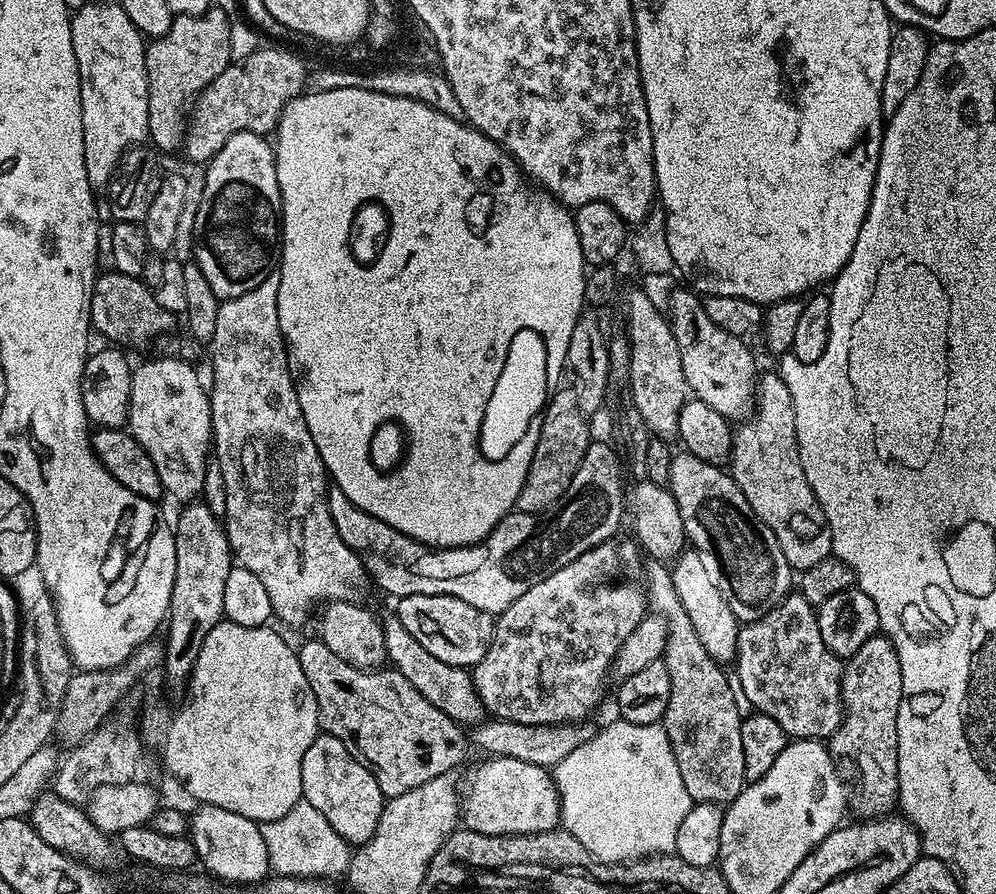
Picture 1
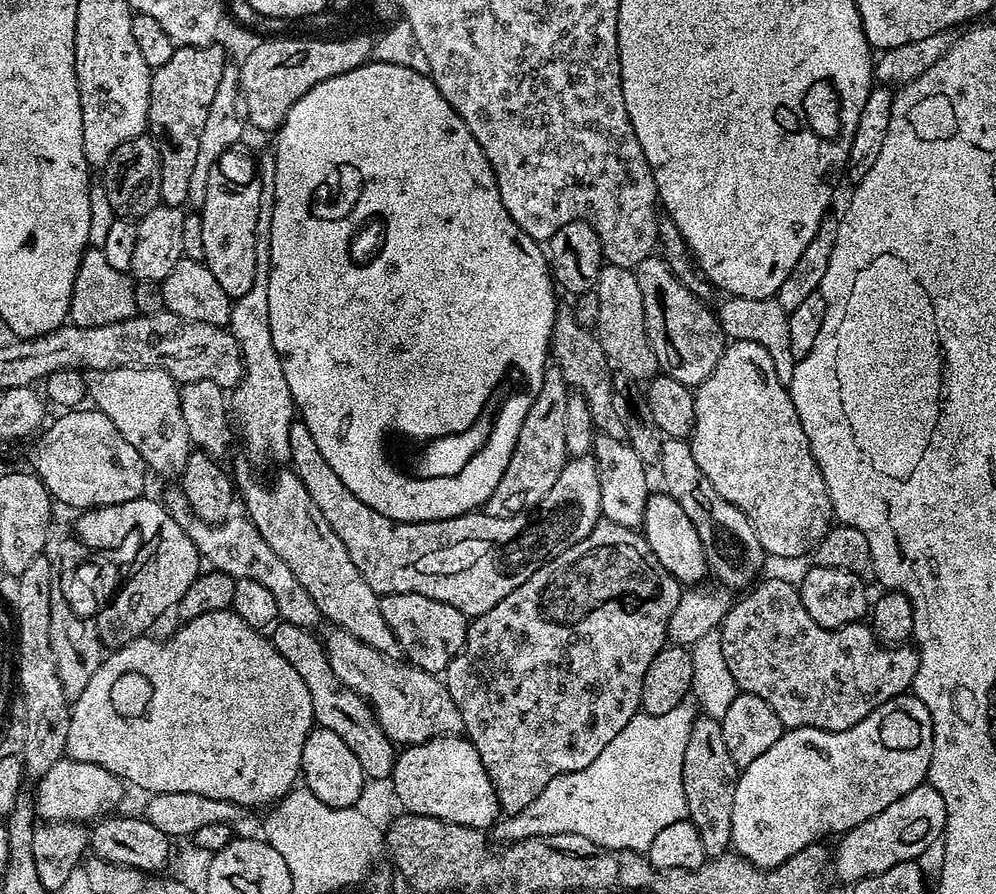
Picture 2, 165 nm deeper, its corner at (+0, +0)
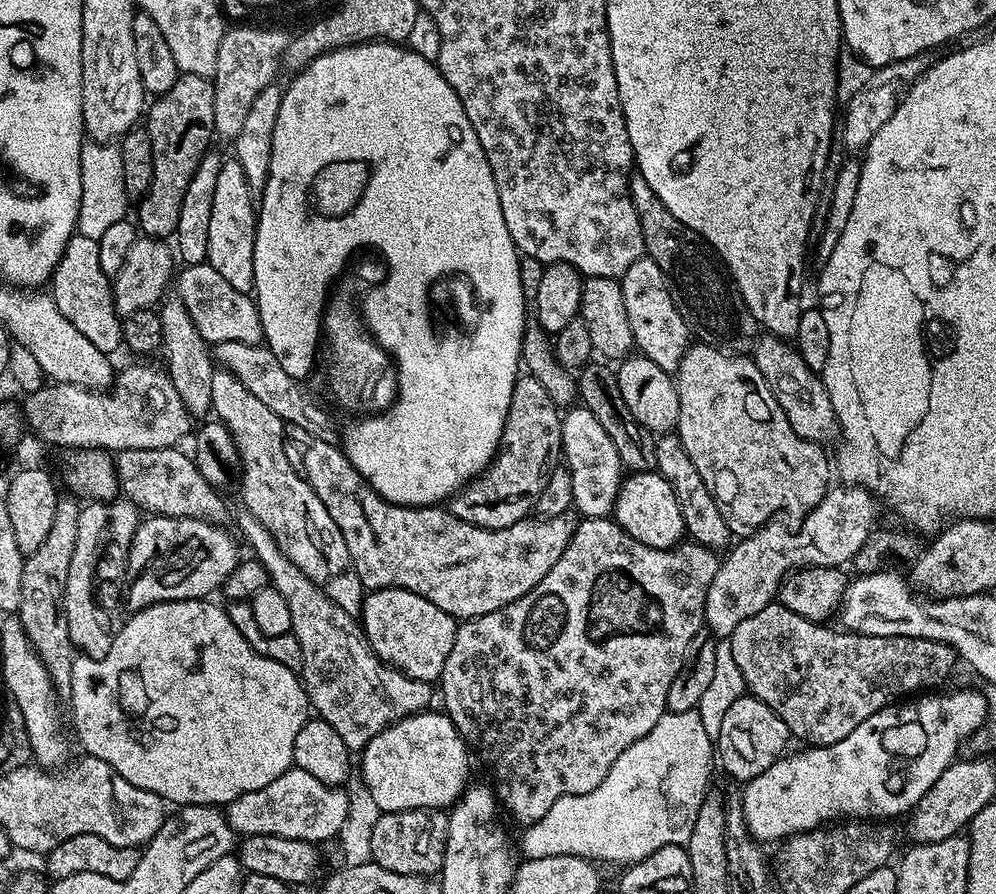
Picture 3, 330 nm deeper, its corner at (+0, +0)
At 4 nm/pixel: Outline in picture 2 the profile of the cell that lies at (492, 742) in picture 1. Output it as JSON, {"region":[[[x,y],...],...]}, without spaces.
{"region":[[[334,628],[324,645],[331,669],[340,682],[363,697],[372,707],[380,728],[393,743],[404,746],[422,744],[440,736],[461,735],[462,716],[447,685],[433,673],[412,664],[400,663],[366,646],[348,631]]]}

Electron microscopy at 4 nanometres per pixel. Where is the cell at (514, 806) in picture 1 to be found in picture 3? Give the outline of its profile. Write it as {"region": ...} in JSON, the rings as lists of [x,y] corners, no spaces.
{"region":[[[420,711],[390,725],[364,747],[358,772],[381,813],[415,808],[448,810],[464,795],[469,783],[469,745],[447,714],[432,711]]]}

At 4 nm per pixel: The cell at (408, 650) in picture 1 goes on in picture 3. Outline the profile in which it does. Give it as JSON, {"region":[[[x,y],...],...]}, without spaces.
{"region":[[[213,371],[210,394],[212,395],[212,412],[215,419],[225,424],[230,430],[230,434],[240,451],[242,475],[238,492],[239,495],[244,495],[243,507],[265,526],[266,530],[273,535],[278,546],[281,547],[282,554],[290,562],[294,562],[306,578],[316,583],[325,592],[327,598],[332,599],[350,616],[359,617],[364,607],[366,595],[364,583],[360,581],[354,570],[350,550],[346,550],[346,538],[342,538],[338,526],[334,526],[334,518],[330,518],[326,506],[322,506],[318,494],[314,494],[314,490],[308,484],[307,479],[298,471],[294,460],[294,465],[292,465],[292,460],[288,457],[287,450],[284,449],[284,444],[286,445],[284,421],[278,418],[278,414],[274,414],[274,410],[270,410],[270,406],[264,405],[259,398],[254,398],[254,394],[250,394],[250,390],[232,372]]]}

